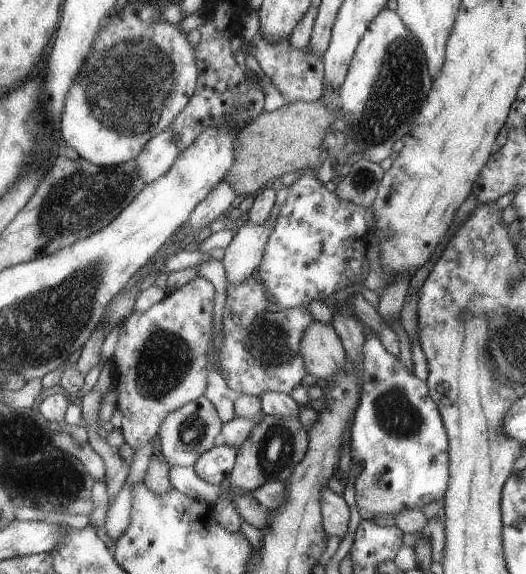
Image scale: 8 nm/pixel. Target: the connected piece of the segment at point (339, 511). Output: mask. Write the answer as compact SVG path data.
M329 488L322 489L321 497L322 528L327 537L340 537L347 531L349 508L343 498L331 492Z

